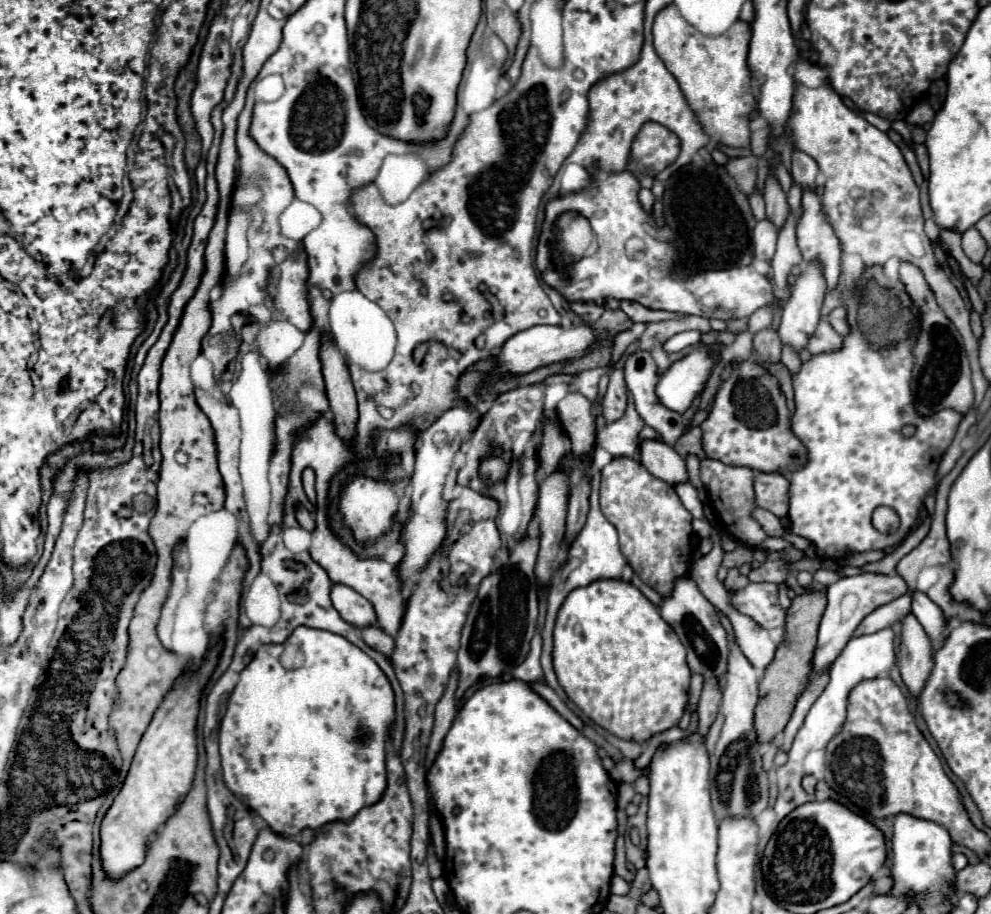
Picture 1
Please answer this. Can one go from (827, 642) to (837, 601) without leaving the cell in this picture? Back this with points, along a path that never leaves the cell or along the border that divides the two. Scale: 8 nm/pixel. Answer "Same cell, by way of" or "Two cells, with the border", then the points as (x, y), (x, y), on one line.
Same cell, by way of (833, 621)

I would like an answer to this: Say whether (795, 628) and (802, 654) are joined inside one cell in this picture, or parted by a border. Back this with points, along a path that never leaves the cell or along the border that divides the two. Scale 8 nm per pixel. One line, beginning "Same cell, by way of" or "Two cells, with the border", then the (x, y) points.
Same cell, by way of (794, 641)

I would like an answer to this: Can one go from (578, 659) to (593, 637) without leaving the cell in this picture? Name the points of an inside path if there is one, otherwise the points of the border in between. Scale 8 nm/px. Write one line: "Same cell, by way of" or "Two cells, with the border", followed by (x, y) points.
Same cell, by way of (585, 650)

